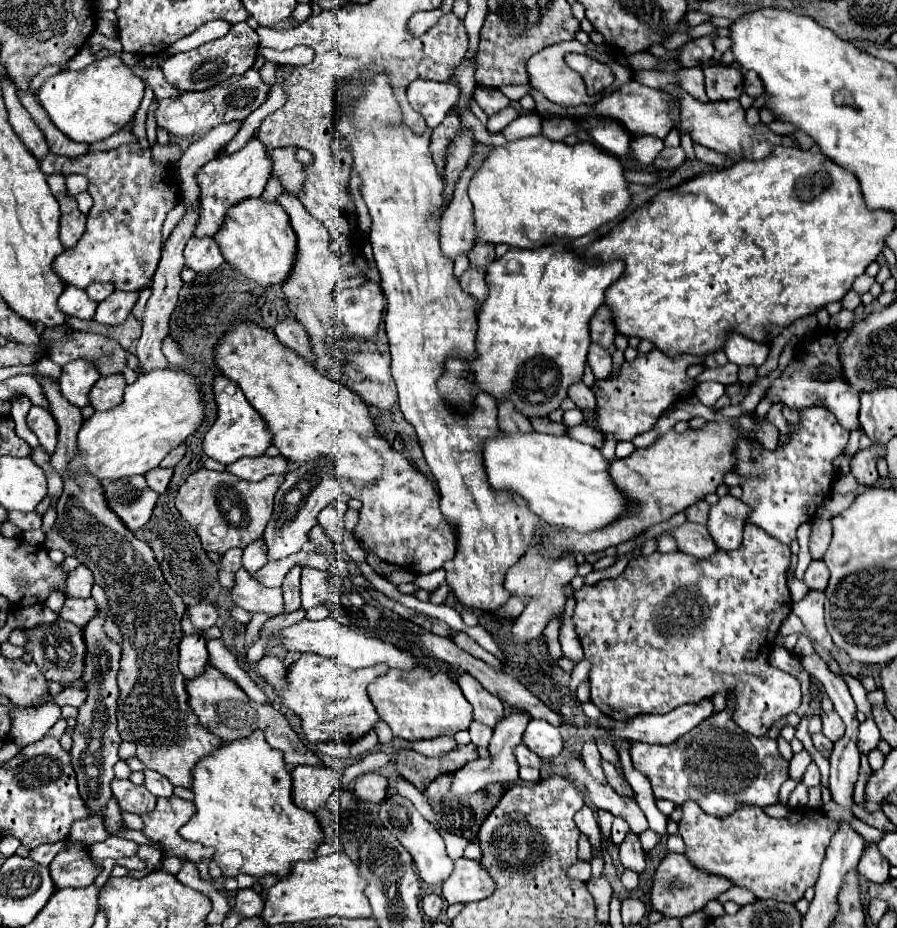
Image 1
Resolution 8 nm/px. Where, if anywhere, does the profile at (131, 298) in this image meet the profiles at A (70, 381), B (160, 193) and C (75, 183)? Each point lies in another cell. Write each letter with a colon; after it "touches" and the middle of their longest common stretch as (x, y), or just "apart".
A: apart
B: touches (127, 290)
C: apart

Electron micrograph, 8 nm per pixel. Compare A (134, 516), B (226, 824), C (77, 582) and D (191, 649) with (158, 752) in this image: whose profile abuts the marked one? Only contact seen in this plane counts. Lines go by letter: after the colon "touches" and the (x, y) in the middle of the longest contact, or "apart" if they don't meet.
A: touches (114, 510)
B: touches (199, 760)
C: touches (90, 570)
D: touches (178, 659)

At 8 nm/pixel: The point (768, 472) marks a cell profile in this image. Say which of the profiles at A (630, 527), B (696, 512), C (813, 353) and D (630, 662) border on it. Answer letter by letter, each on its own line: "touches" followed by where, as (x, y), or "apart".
A: touches (733, 454)
B: apart
C: touches (831, 413)
D: touches (767, 533)

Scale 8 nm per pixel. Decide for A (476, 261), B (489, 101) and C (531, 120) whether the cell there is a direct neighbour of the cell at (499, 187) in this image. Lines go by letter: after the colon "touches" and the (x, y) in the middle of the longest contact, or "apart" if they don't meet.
A: touches (485, 242)
B: apart
C: touches (524, 137)

